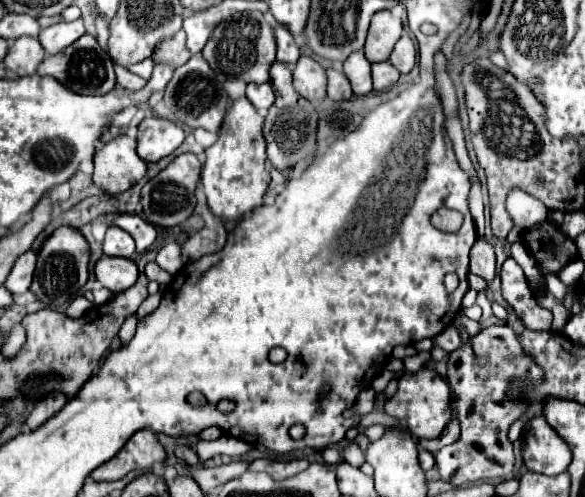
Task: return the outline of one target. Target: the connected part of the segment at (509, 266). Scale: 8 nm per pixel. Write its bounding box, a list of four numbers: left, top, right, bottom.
[501,257,553,331]

